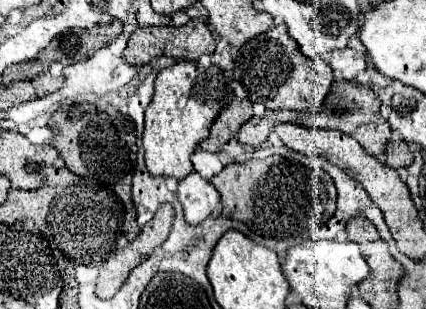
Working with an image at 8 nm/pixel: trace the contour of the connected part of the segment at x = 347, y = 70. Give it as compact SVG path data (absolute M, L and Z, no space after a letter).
M345 48L345 50L333 50L333 58L331 58L331 66L333 70L341 72L345 80L355 80L357 74L361 70L365 70L365 56Z

